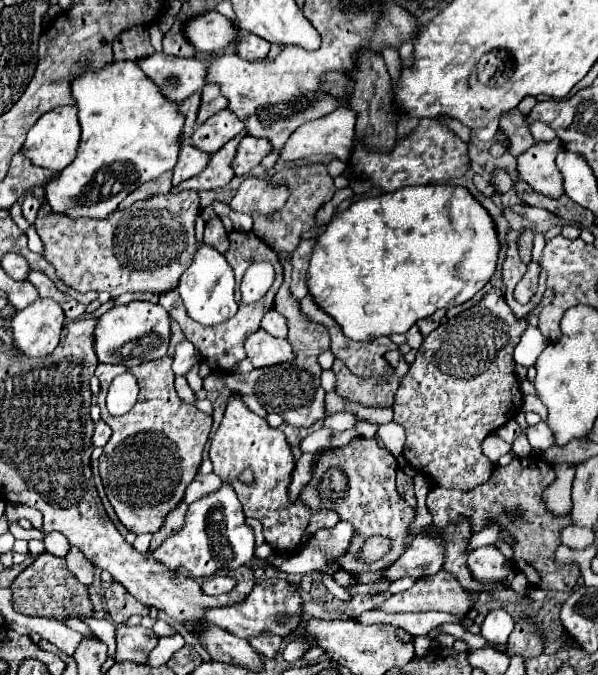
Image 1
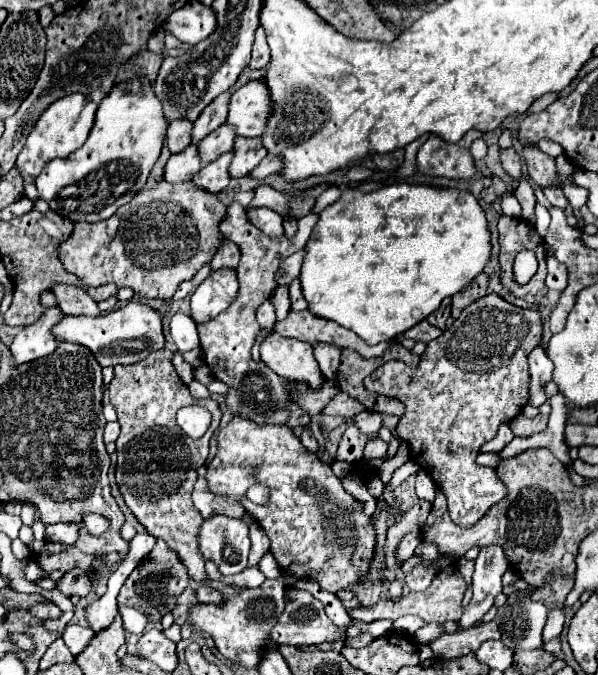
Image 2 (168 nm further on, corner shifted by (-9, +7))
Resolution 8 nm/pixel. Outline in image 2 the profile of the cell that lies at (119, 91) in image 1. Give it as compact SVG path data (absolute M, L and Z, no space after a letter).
M138 77L118 83L118 86L114 86L112 92L100 102L94 128L90 130L90 136L84 142L84 146L72 152L70 156L56 158L44 166L42 174L36 178L40 196L48 202L50 210L72 222L100 222L110 218L120 206L128 204L136 196L136 192L146 184L146 178L162 150L166 128L168 122L164 122L160 100L156 100L153 86L147 78Z

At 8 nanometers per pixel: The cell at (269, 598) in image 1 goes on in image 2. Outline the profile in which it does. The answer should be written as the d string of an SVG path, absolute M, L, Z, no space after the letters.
M288 588L286 596L286 608L276 626L270 632L272 640L276 644L290 644L290 646L320 646L324 642L336 642L336 640L346 640L348 634L342 632L324 612L324 606L320 600L316 600L310 592L304 590L292 590Z

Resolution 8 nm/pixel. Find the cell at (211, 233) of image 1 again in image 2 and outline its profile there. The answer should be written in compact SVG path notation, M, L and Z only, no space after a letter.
M224 240L222 248L216 252L214 260L210 262L210 268L212 268L212 272L220 270L220 268L232 268L232 270L236 270L238 260L240 260L240 250L236 248L236 244L230 242L230 240Z

